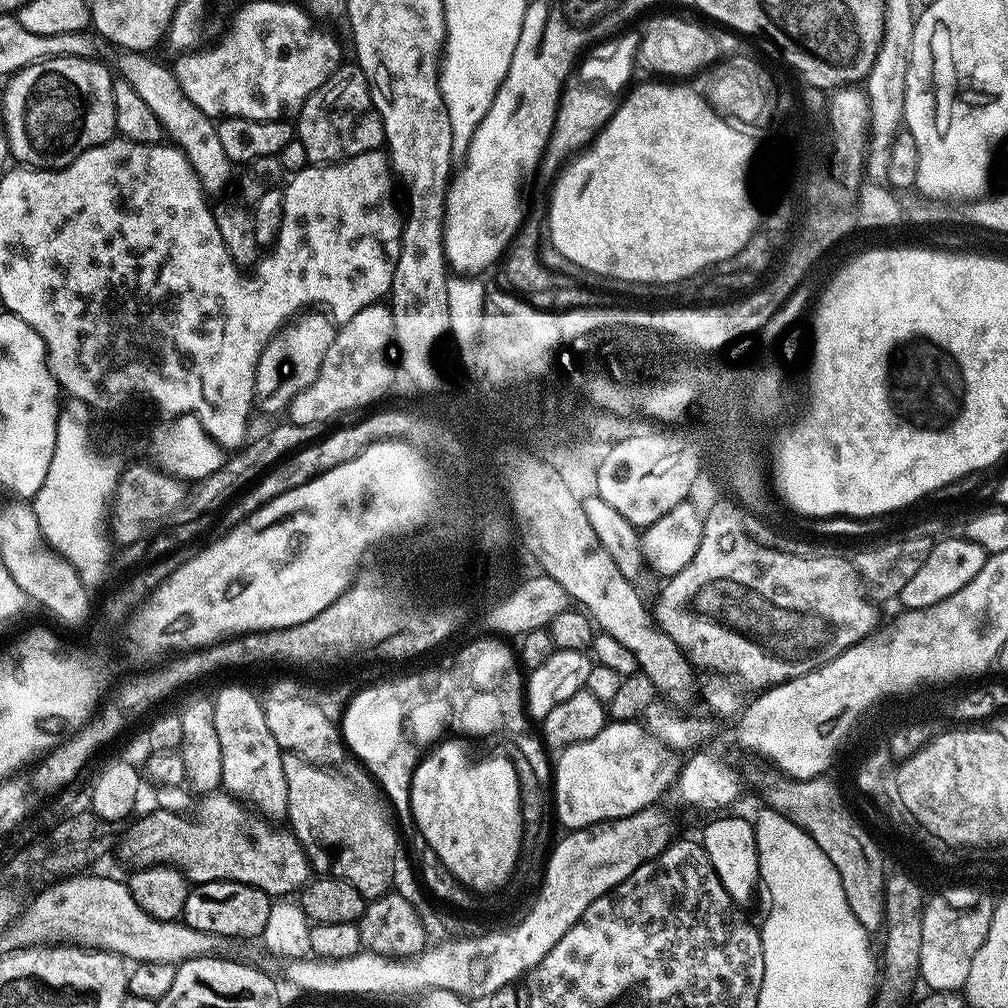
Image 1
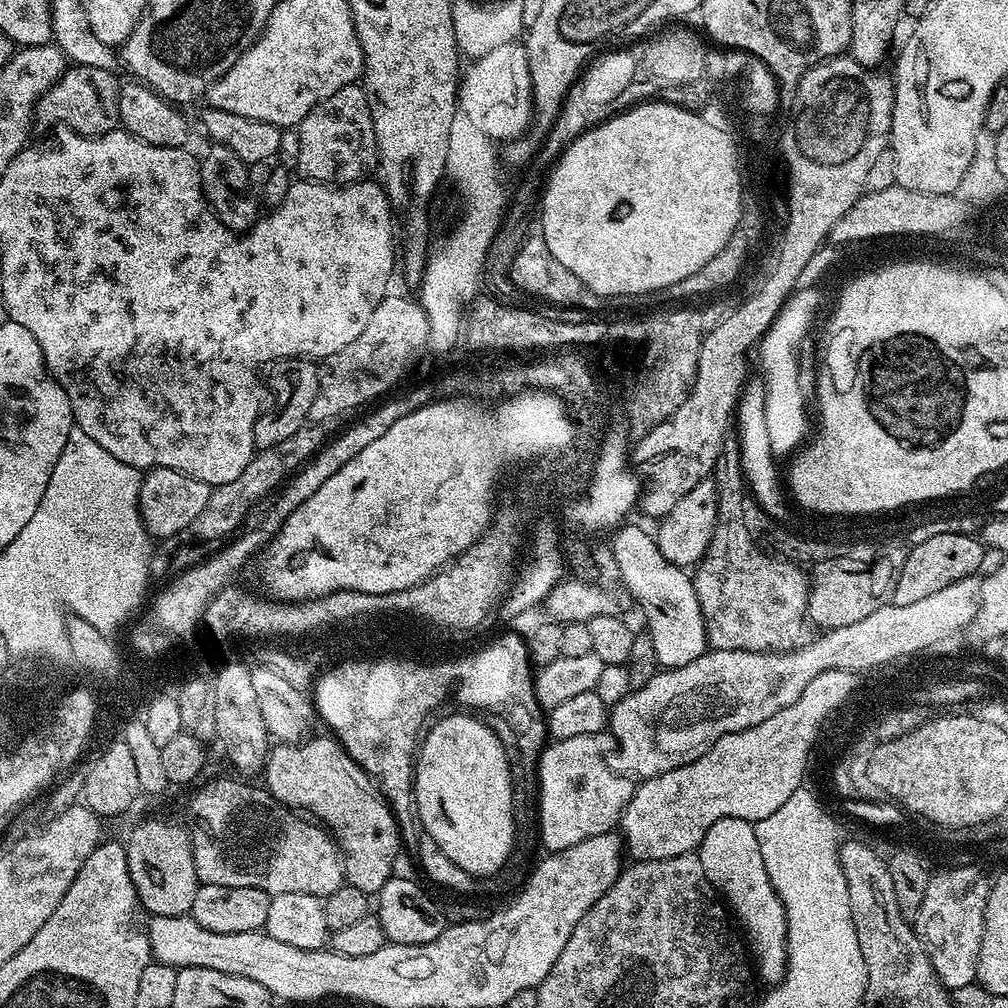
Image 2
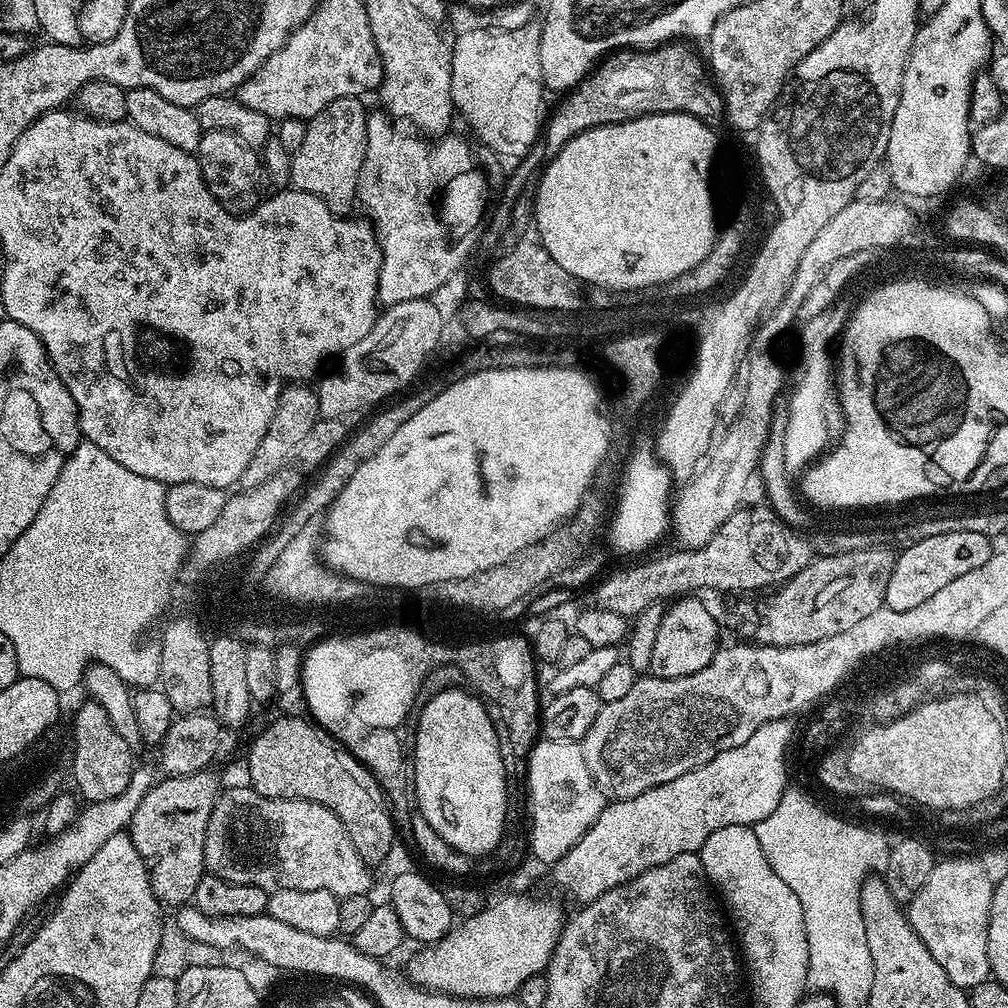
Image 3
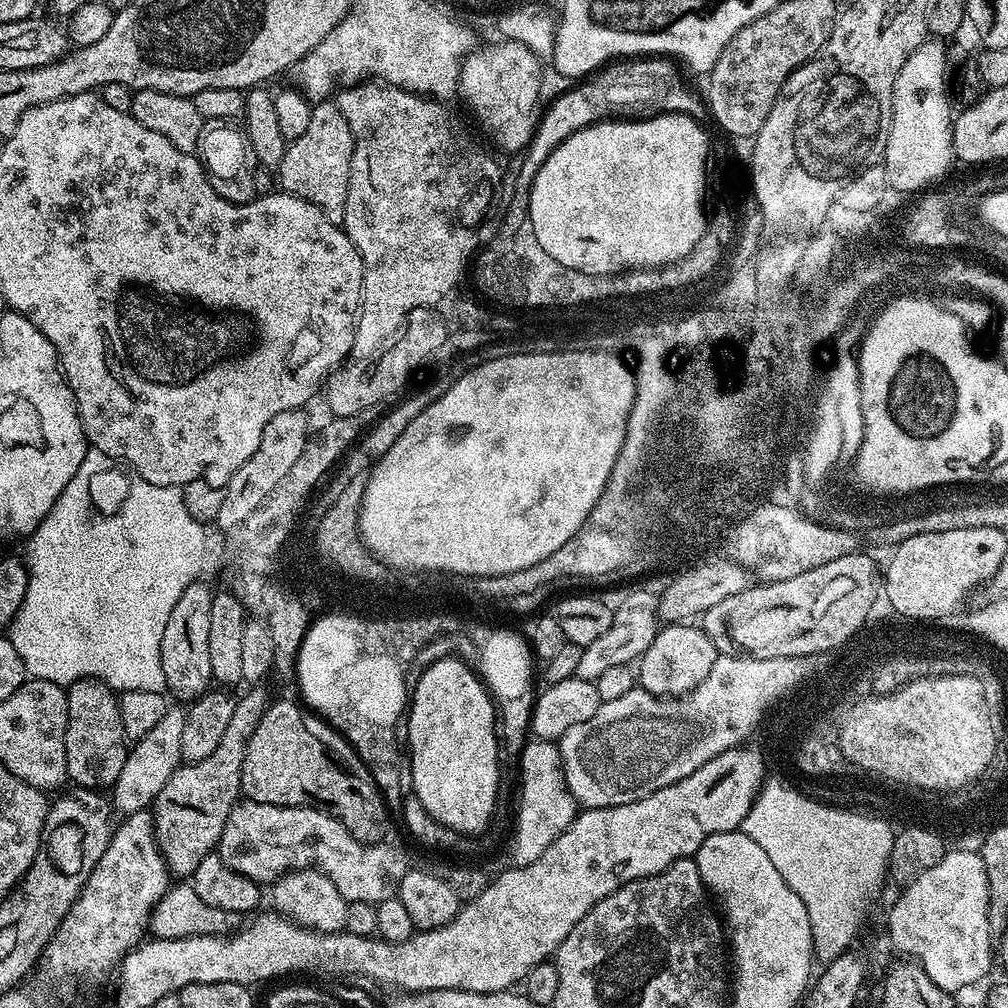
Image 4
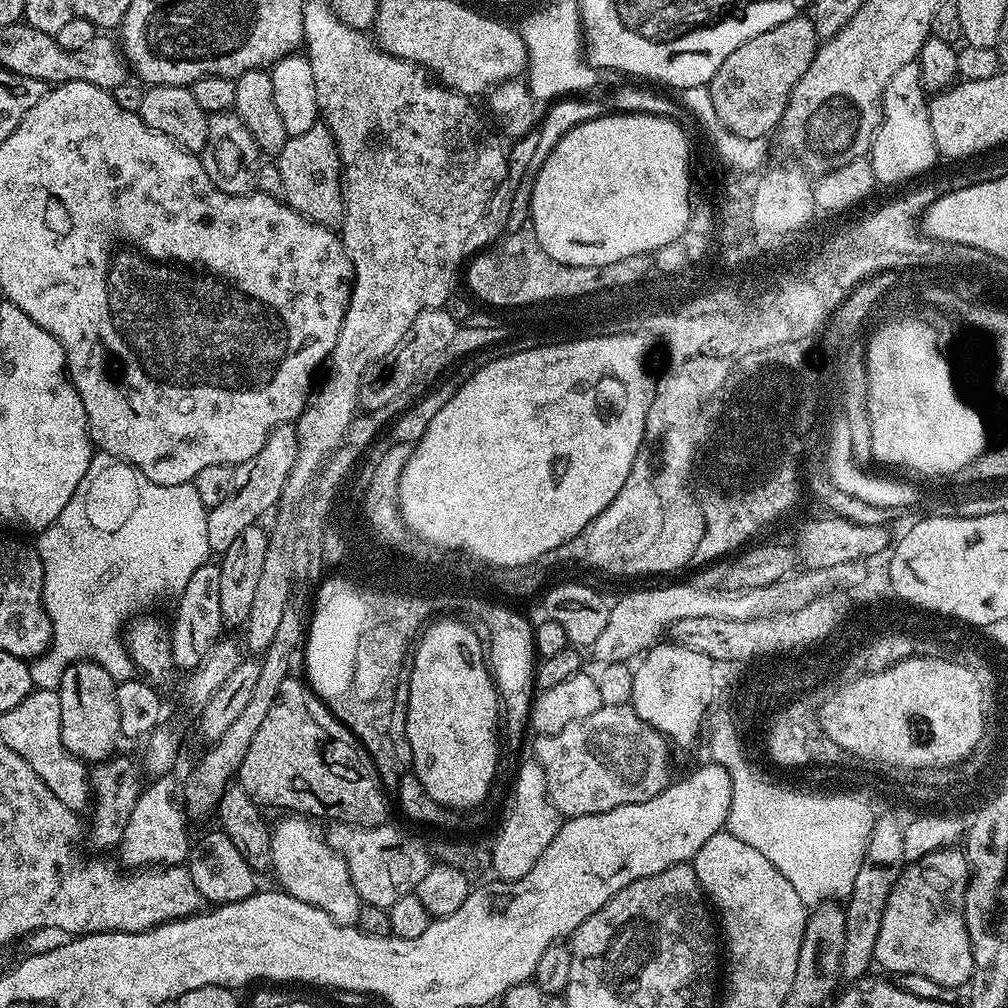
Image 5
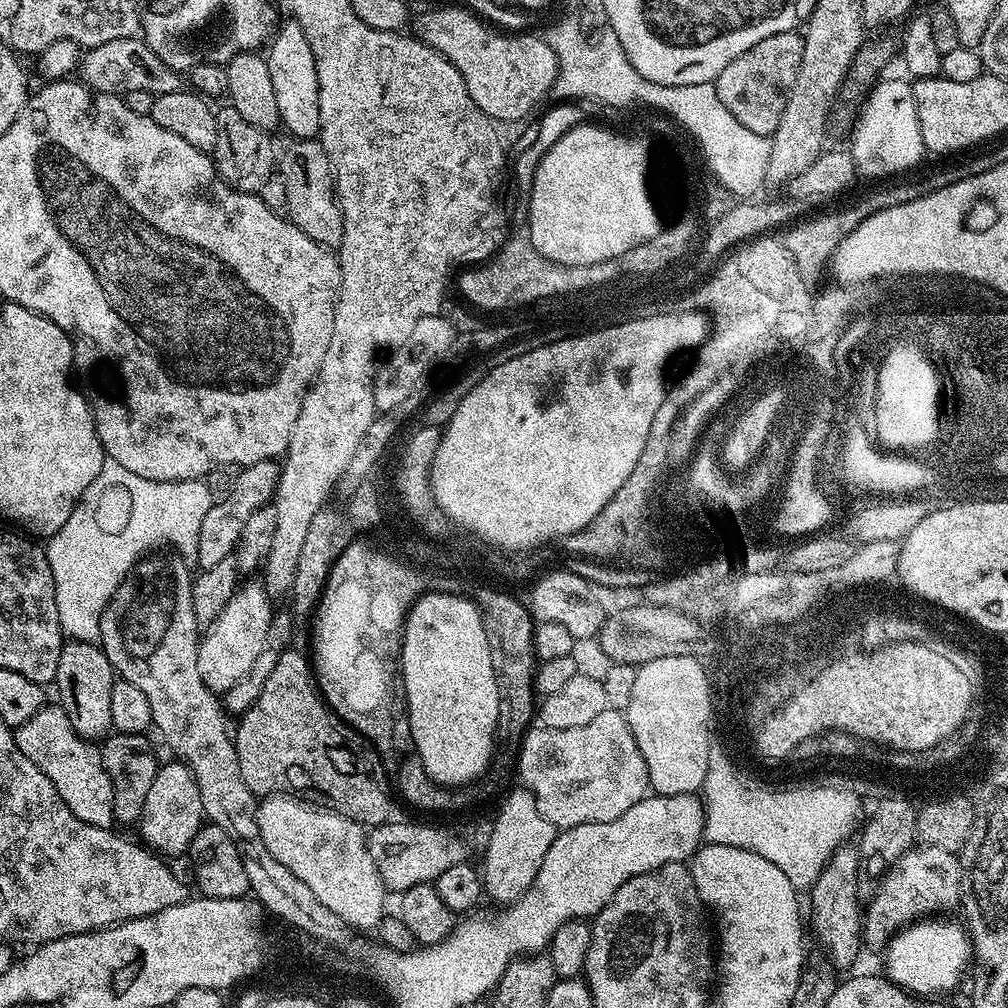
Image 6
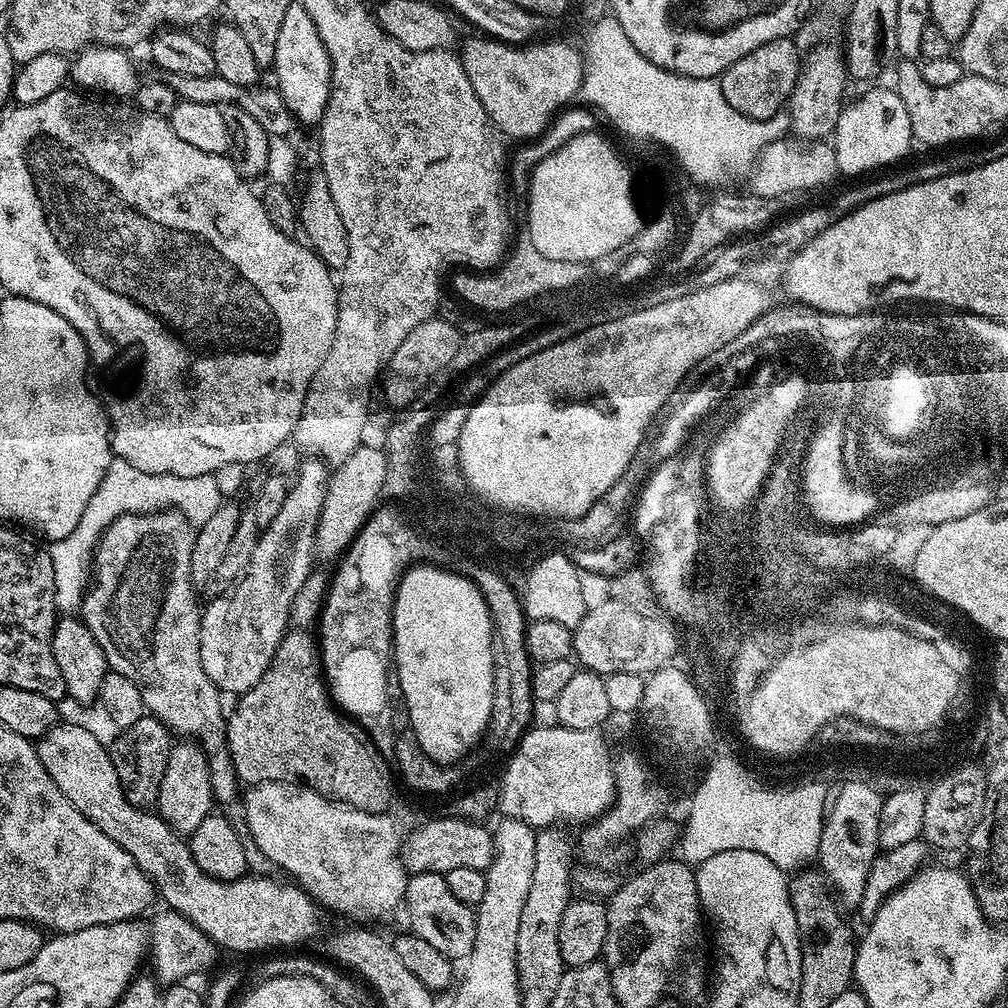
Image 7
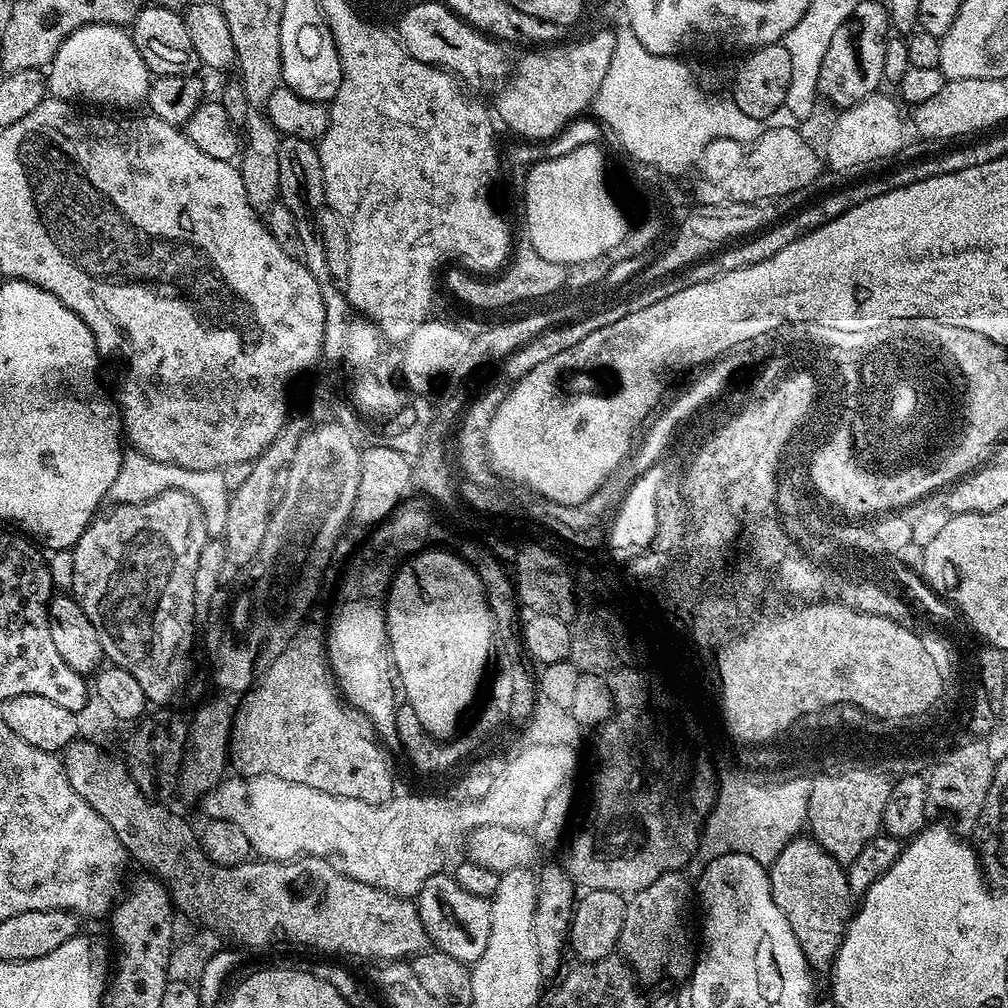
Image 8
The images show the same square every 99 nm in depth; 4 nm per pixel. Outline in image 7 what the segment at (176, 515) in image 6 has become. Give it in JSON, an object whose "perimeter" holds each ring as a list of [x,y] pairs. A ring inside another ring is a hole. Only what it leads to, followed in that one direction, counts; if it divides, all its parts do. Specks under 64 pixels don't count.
{"perimeter":[[[113,458],[98,490],[94,490],[94,498],[86,502],[86,510],[82,512],[82,518],[78,520],[73,533],[66,534],[66,538],[61,540],[51,541],[57,609],[61,613],[72,614],[83,605],[84,594],[90,584],[90,573],[94,568],[96,543],[100,541],[100,535],[118,518],[172,509],[183,514],[192,525],[199,526],[213,517],[221,503],[222,497],[213,475],[182,478],[170,474],[146,474],[142,470],[134,470],[130,462]]]}

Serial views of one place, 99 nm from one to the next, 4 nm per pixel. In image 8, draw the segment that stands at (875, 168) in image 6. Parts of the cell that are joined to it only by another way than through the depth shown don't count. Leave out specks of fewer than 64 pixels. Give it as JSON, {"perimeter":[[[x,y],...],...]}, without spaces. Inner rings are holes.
{"perimeter":[[[873,94],[862,102],[843,109],[828,132],[828,145],[822,148],[822,156],[836,172],[847,168],[856,168],[859,164],[872,164],[875,160],[884,160],[900,148],[904,140],[904,120],[900,117],[901,105],[888,96]]]}

